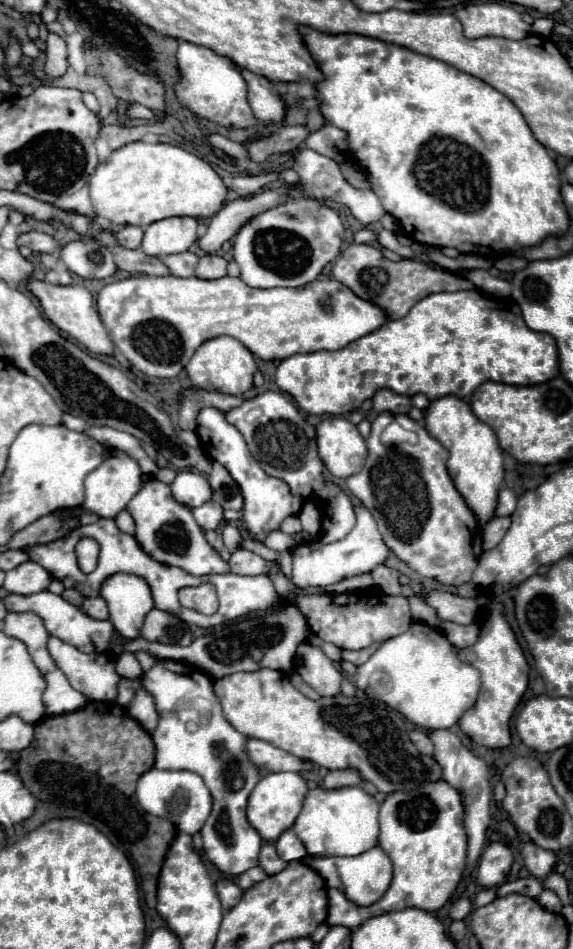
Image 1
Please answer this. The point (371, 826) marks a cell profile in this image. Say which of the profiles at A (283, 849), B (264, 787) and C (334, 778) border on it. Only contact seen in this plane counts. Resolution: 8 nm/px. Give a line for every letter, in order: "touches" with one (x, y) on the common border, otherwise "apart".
A: touches (300, 840)
B: touches (301, 807)
C: touches (338, 787)

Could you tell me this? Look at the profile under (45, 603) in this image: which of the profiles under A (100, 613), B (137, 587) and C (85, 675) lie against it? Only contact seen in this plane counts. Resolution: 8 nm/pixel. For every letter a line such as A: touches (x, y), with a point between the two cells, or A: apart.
A: touches (92, 617)
B: touches (115, 628)
C: touches (74, 645)

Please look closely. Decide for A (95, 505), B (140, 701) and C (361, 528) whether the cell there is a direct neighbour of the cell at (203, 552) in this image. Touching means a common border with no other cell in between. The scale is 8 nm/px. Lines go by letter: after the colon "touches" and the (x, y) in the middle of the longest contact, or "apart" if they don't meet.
A: touches (137, 491)
B: apart
C: apart

